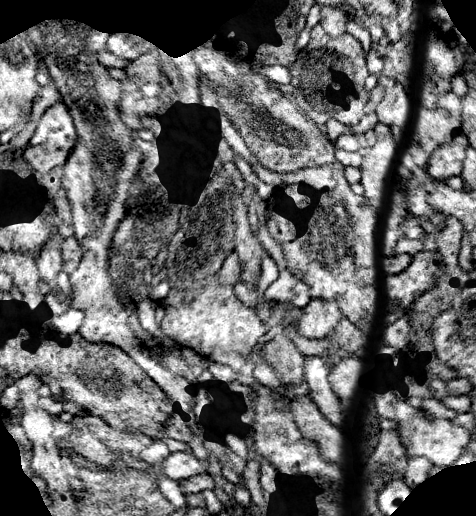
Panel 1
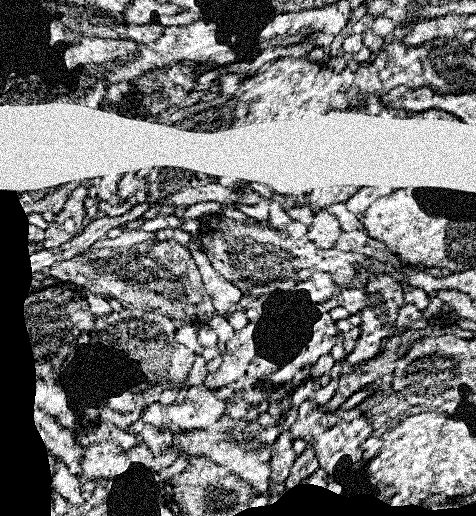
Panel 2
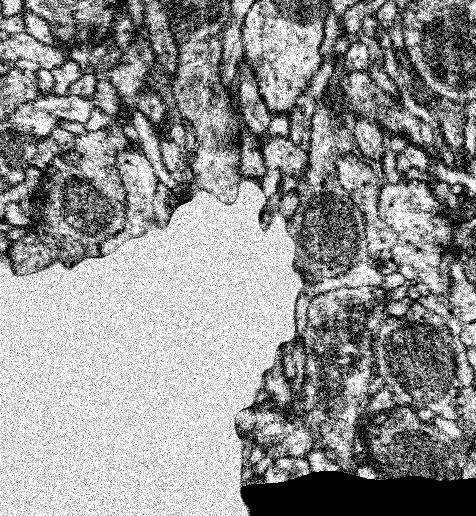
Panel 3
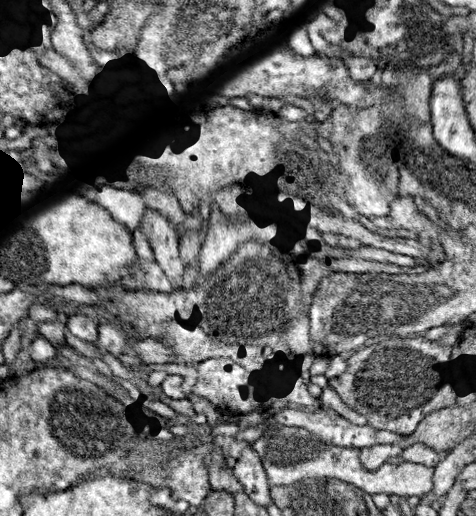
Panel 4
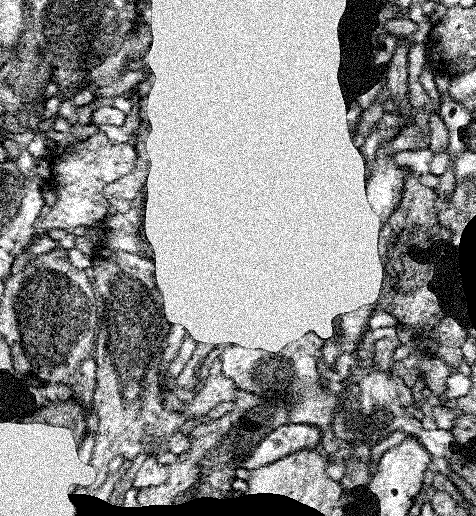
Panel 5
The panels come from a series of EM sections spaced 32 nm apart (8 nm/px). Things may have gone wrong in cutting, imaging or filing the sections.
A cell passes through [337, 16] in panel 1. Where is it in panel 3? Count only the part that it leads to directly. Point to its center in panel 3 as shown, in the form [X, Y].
[475, 411]

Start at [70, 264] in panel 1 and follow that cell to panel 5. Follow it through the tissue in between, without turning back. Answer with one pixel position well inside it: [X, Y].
[341, 366]

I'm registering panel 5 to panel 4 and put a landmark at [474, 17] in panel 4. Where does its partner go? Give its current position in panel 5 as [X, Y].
[366, 475]

